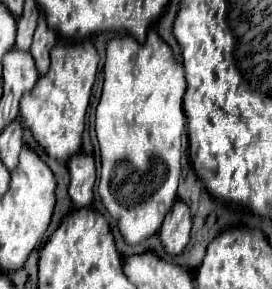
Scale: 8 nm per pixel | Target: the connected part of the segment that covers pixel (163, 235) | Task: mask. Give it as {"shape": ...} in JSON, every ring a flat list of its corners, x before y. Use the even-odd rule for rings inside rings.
{"shape":[[176,200,158,232,164,250,168,254,180,254,190,240,190,228,192,228,190,210,182,200]]}

